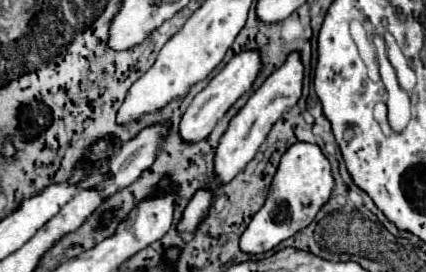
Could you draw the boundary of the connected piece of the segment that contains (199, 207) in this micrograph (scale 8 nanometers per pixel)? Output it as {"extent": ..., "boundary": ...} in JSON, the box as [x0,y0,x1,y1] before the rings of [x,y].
{"extent":[177,189,211,233],"boundary":[[[203,189],[197,191],[195,197],[193,197],[193,199],[189,201],[189,205],[185,207],[183,219],[179,221],[177,229],[179,229],[181,233],[183,233],[183,231],[189,231],[189,233],[195,231],[197,223],[207,217],[209,205],[211,205],[211,191],[203,191]]]}

